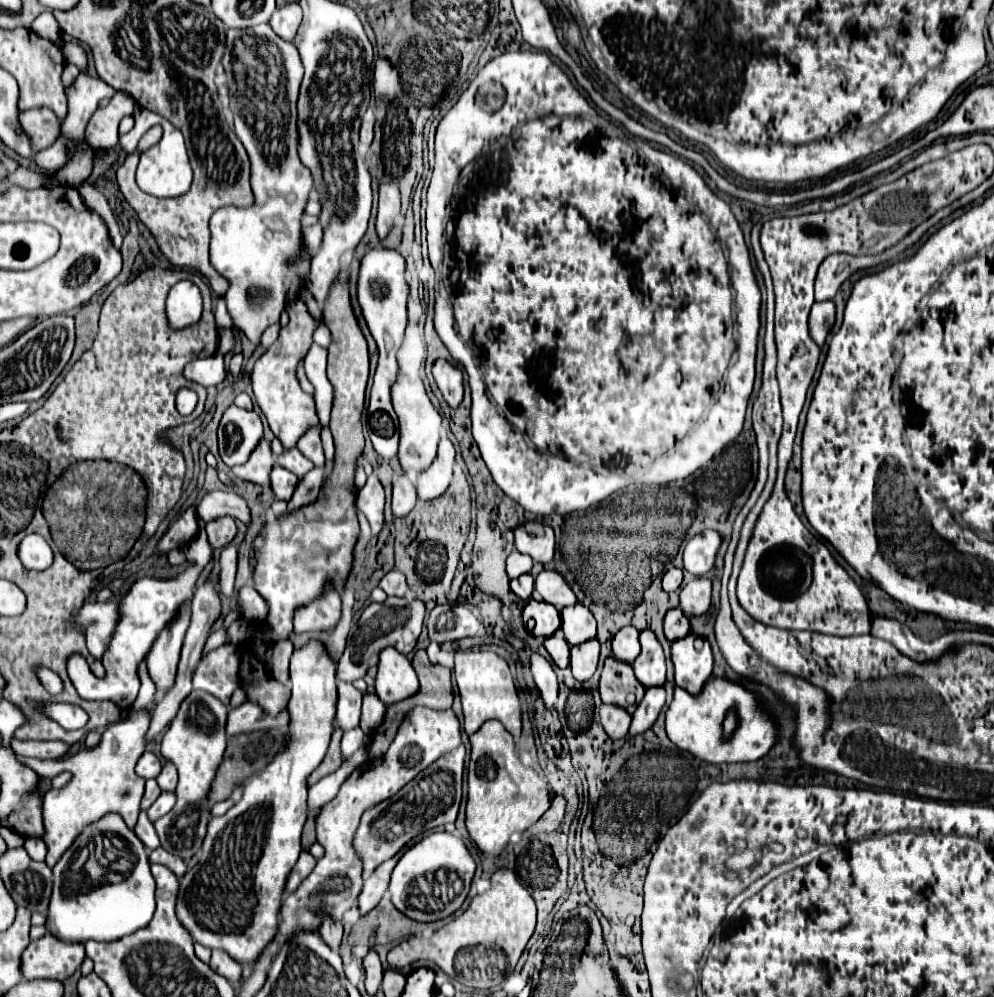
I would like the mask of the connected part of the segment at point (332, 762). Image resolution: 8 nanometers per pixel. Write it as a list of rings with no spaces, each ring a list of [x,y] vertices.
[[[335,725],[333,735],[331,735],[331,745],[329,745],[329,749],[327,749],[325,759],[323,759],[321,765],[307,777],[307,785],[309,785],[309,787],[315,785],[315,783],[317,783],[319,779],[323,779],[325,775],[333,773],[335,769],[339,769],[339,765],[343,763],[343,759],[341,759],[341,735],[343,735],[343,729]]]

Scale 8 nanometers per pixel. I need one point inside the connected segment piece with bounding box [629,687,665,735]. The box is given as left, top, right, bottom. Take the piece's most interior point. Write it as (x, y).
(649, 709)

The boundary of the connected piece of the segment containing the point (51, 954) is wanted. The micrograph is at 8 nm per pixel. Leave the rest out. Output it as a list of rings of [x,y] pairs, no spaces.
[[[49,933],[31,941],[23,953],[25,979],[69,979],[85,959],[85,945],[65,943]]]

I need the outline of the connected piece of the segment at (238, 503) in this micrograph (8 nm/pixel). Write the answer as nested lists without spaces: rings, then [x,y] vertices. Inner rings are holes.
[[[209,491],[197,505],[197,513],[203,521],[211,521],[217,515],[231,515],[241,519],[247,527],[251,525],[251,511],[247,501],[233,491]]]

